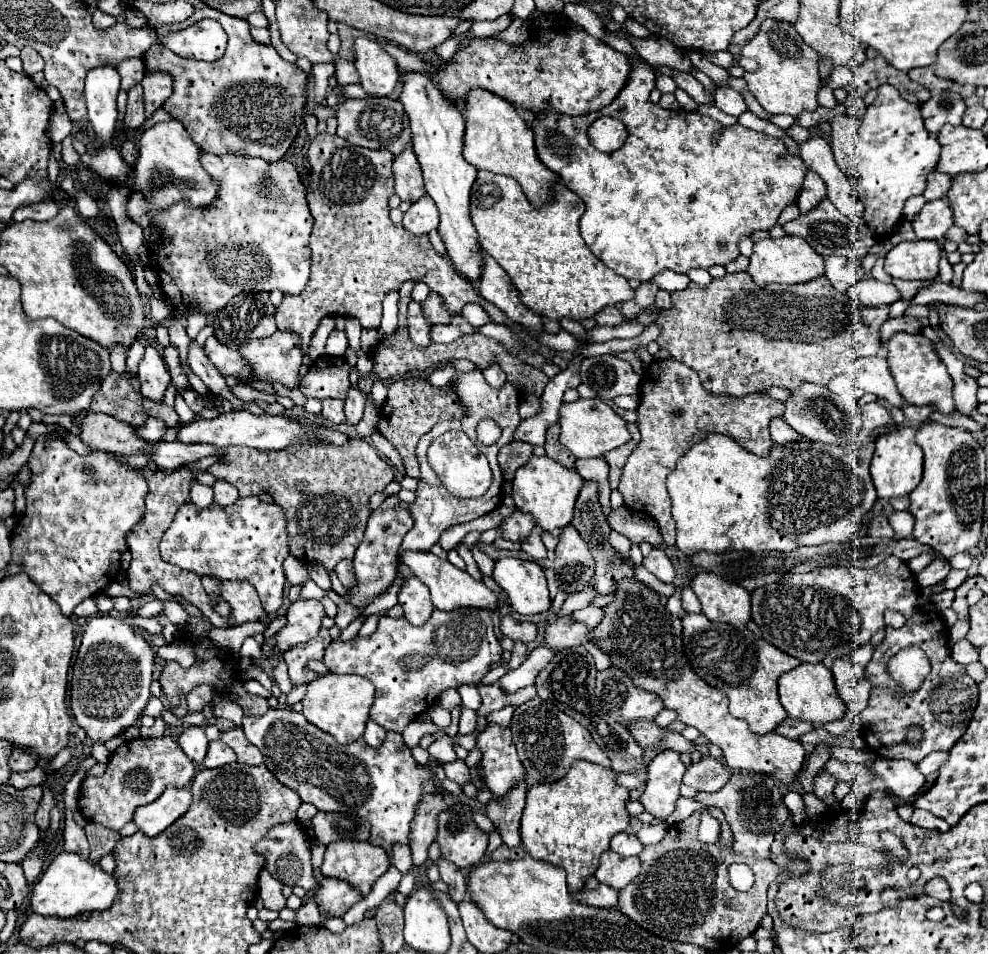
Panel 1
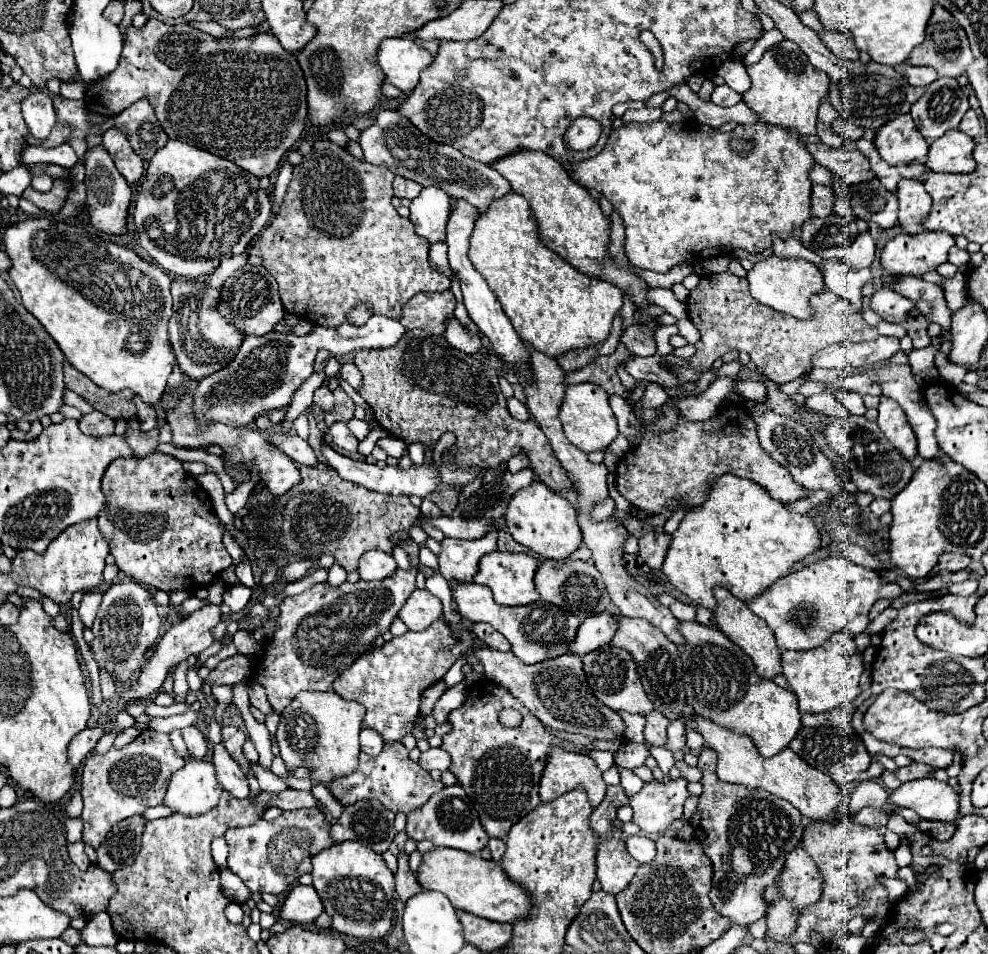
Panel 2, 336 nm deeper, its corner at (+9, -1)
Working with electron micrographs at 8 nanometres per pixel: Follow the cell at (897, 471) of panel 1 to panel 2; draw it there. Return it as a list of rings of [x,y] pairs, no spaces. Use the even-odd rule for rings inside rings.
[[[881,395],[877,423],[879,423],[881,431],[885,433],[885,437],[889,437],[889,441],[897,449],[901,449],[901,453],[905,453],[905,457],[909,457],[909,461],[913,461],[917,455],[917,439],[915,439],[915,433],[907,421],[903,409],[899,407],[899,403],[895,399]]]

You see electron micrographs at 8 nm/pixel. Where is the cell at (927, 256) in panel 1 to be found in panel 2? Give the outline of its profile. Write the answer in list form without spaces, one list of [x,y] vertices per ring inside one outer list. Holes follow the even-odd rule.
[[[923,231],[917,235],[909,233],[899,233],[895,235],[883,249],[881,253],[881,265],[889,275],[923,275],[927,271],[937,269],[941,263],[947,261],[949,249],[955,245],[955,237],[949,233],[933,233],[933,231]]]

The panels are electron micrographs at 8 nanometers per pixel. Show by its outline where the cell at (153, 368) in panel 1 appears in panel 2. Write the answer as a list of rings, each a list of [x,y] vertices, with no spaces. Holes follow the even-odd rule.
[[[135,397],[135,405],[137,405],[137,419],[139,419],[139,425],[141,425],[141,431],[151,431],[157,427],[157,413],[155,413],[155,407],[151,405],[145,405],[141,401],[141,397]]]

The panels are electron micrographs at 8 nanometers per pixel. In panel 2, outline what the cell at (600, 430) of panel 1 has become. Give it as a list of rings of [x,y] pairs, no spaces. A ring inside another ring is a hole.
[[[595,383],[569,385],[567,393],[565,393],[565,401],[561,405],[559,417],[561,417],[567,439],[585,453],[605,449],[619,435],[615,415],[609,407],[609,393],[603,387],[597,387]]]

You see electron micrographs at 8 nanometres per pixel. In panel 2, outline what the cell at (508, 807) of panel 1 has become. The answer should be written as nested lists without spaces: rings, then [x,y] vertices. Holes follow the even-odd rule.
[[[489,679],[475,681],[467,687],[467,701],[449,713],[447,721],[451,723],[451,733],[443,735],[441,749],[451,755],[449,771],[457,777],[459,785],[463,785],[465,793],[473,801],[479,811],[481,825],[489,833],[489,837],[505,839],[509,829],[523,819],[527,813],[541,805],[539,799],[539,781],[545,769],[545,761],[553,747],[565,747],[565,751],[587,753],[591,749],[603,749],[615,753],[623,741],[591,741],[589,749],[579,749],[571,741],[559,739],[553,735],[539,719],[525,709],[503,685],[497,685]],[[503,707],[513,707],[521,711],[523,723],[515,729],[507,729],[499,723],[499,711]]]

